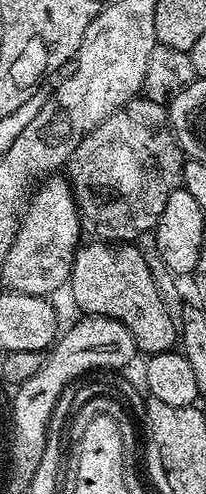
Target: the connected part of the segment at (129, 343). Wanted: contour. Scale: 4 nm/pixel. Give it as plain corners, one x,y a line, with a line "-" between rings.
87,314
59,334
38,372
17,386
16,393
22,399
49,399
55,404
75,377
84,377
99,371
120,371
118,369
126,366
135,355
138,355
138,348
134,336
121,320

